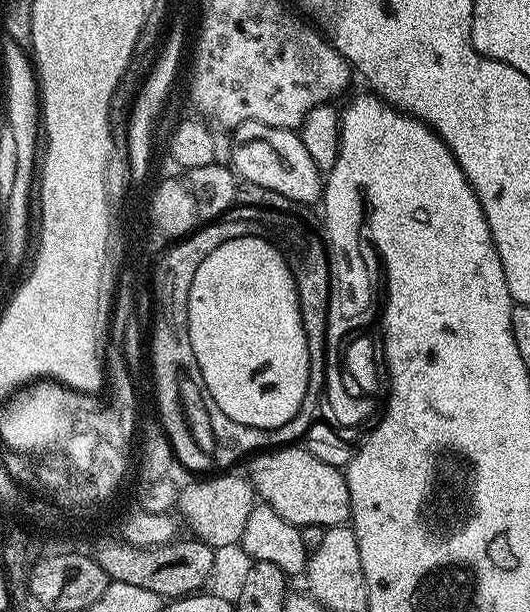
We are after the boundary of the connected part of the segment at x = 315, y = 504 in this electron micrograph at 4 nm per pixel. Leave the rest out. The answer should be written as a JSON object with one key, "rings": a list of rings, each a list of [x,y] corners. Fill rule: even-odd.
{"rings":[[[305,447],[299,449],[275,449],[272,453],[263,453],[251,465],[249,480],[255,487],[258,500],[264,505],[273,507],[281,519],[289,519],[289,523],[297,526],[322,525],[346,525],[351,519],[351,500],[349,499],[349,487],[344,470],[333,467],[329,463],[321,463],[321,459],[313,459]]]}

